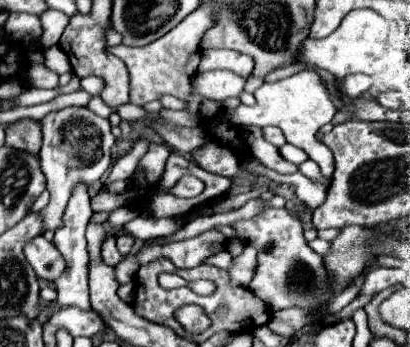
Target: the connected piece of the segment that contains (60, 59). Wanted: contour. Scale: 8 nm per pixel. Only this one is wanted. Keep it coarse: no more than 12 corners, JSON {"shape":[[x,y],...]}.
{"shape":[[59,46],[45,50],[45,66],[55,74],[71,72],[69,58]]}

